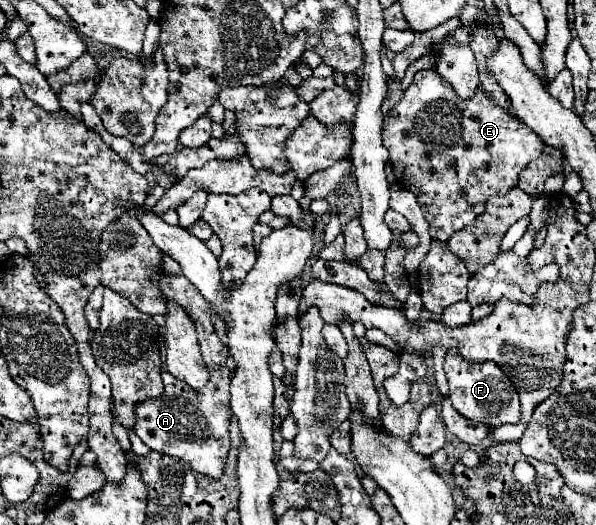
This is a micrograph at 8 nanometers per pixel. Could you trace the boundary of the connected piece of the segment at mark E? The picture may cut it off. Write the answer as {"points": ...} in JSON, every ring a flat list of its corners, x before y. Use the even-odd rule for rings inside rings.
{"points":[[421,70,415,74,407,94,403,94,403,98,389,110,383,126,383,146,389,150,389,162,395,170,397,182,417,196,417,202,429,222,431,238,447,242,453,232,463,230,479,214,483,214,491,196,503,196,515,188,521,170,539,158,545,144,529,126,519,122,519,118,509,116,487,94,483,94,483,90,477,88,473,98,463,100,435,70],[445,132,453,132,451,140,455,140,457,132,457,146,447,146,449,140,445,138]]}

